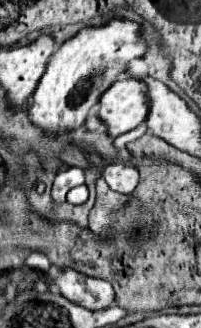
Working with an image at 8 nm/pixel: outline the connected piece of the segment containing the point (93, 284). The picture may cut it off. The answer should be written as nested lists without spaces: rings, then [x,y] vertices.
[[[59,270],[53,282],[67,300],[79,304],[85,310],[99,312],[115,304],[115,290],[105,280],[75,274],[75,270]]]

